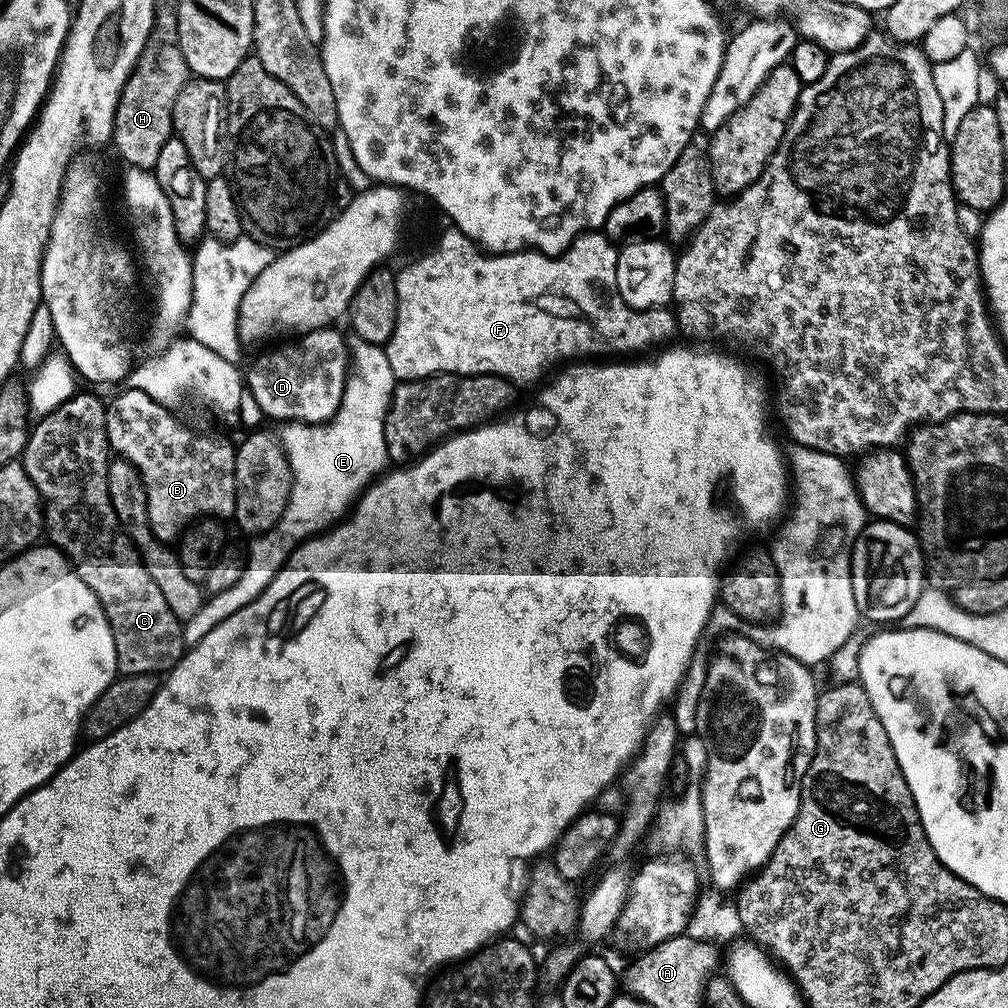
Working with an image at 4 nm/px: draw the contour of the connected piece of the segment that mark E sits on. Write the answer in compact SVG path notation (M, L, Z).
M356 342L350 348L350 375L348 385L344 388L342 402L338 410L324 424L297 424L288 422L279 429L280 445L284 448L286 458L290 462L292 471L292 489L286 510L282 518L276 523L275 528L269 532L257 535L256 540L246 548L246 559L242 578L230 586L230 590L213 592L204 601L204 605L194 614L194 618L183 621L184 642L191 646L202 642L218 622L230 618L242 606L254 602L270 586L270 582L280 573L288 556L296 549L297 544L302 544L314 536L321 535L329 528L341 523L347 517L353 503L360 498L361 492L377 479L389 467L388 451L386 450L386 434L384 433L384 416L388 413L388 403L392 401L392 392L397 386L394 370L390 370L390 362L386 358L383 347L379 344L366 344Z

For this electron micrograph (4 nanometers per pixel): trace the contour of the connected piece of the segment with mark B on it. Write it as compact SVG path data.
M140 388L123 389L121 396L116 396L107 405L108 413L106 414L106 434L108 435L108 447L117 457L130 461L135 468L140 471L140 475L144 478L146 486L146 502L148 503L148 521L154 530L154 534L158 539L165 542L176 542L180 539L181 532L192 523L193 520L201 518L219 518L221 521L228 522L236 515L236 450L237 445L231 444L224 436L215 436L212 432L195 432L192 428L187 428L182 421L179 420L177 413L170 408L164 408L155 401L150 394L143 393Z

